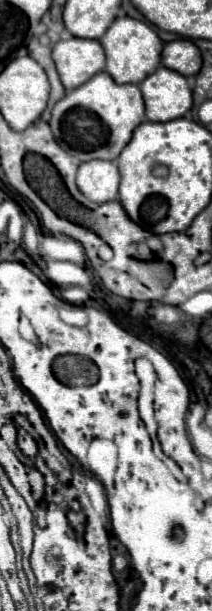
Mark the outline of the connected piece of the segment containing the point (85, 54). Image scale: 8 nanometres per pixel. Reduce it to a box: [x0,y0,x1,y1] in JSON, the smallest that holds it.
[52,40,104,90]

